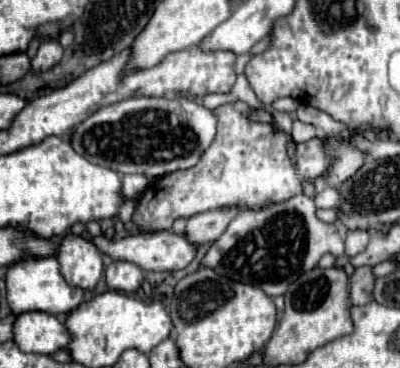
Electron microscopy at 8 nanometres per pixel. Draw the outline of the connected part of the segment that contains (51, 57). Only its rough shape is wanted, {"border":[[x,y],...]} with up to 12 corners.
{"border":[[44,40],[32,60],[34,72],[46,72],[62,60],[62,46]]}

